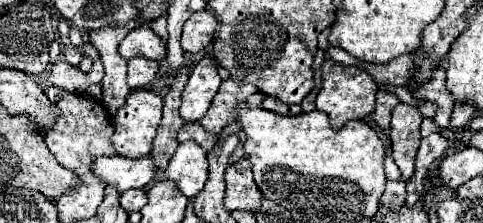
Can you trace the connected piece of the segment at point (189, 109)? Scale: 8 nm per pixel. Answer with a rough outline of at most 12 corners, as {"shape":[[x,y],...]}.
{"shape":[[213,55],[193,67],[179,107],[183,121],[205,117],[221,85]]}

